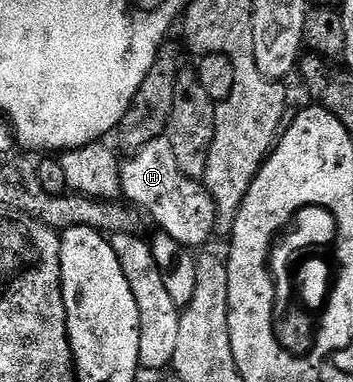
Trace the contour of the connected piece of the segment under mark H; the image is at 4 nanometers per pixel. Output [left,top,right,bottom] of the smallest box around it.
[119,135,217,250]

